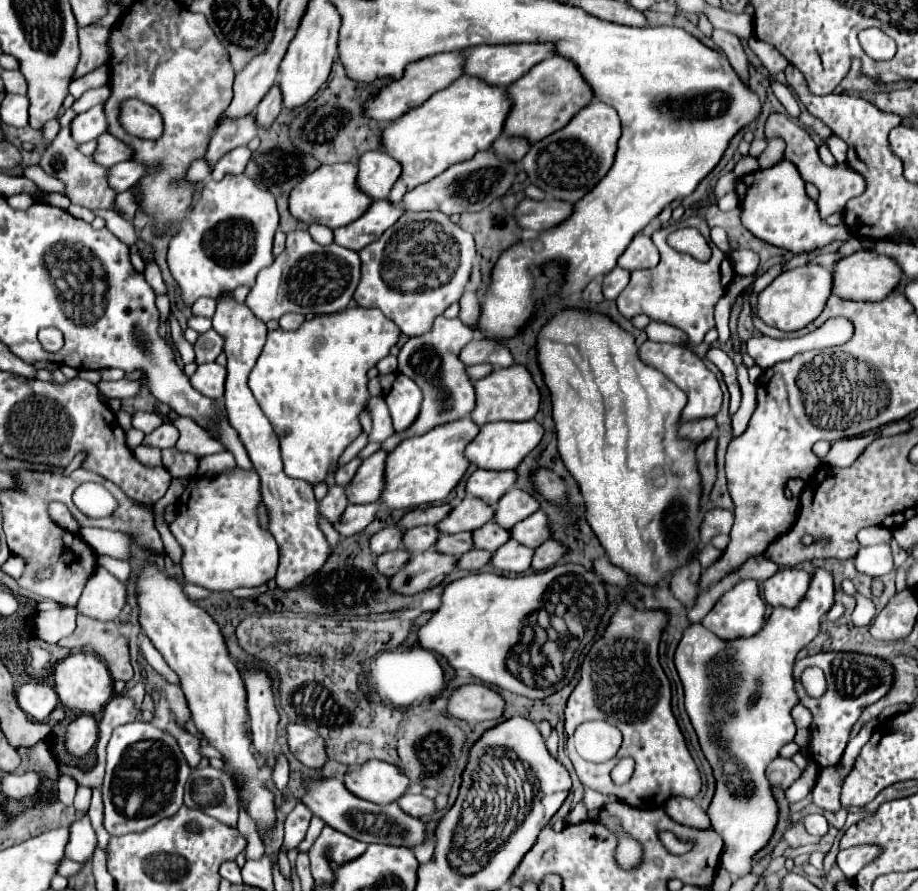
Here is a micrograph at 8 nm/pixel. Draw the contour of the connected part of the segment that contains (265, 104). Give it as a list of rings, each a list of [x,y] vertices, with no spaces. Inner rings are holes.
[[[276,85],[276,87],[272,87],[272,89],[262,97],[262,101],[260,101],[258,109],[256,109],[256,119],[258,119],[258,123],[264,125],[264,127],[268,127],[268,125],[278,117],[280,109],[282,109],[282,93],[278,91],[278,85]]]

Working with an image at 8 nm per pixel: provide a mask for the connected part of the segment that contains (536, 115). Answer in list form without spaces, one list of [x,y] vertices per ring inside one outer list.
[[[552,55],[534,65],[526,75],[516,79],[516,83],[504,87],[504,91],[512,103],[512,109],[506,117],[502,135],[522,137],[528,143],[536,143],[550,133],[562,129],[580,109],[584,109],[594,99],[590,87],[586,85],[574,63],[558,55]]]

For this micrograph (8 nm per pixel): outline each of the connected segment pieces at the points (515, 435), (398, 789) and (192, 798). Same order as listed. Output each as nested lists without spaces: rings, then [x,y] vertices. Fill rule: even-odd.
[[[498,421],[498,423],[484,423],[480,427],[480,433],[472,443],[466,447],[464,455],[466,459],[480,469],[490,469],[490,471],[506,471],[514,469],[542,439],[544,429],[536,421],[522,421],[522,423],[508,423],[508,421]]]
[[[366,761],[360,769],[350,769],[344,775],[344,785],[356,797],[370,803],[392,803],[404,795],[408,777],[402,769],[384,761]]]
[[[196,767],[190,773],[190,779],[186,781],[184,787],[184,803],[186,807],[192,809],[202,809],[206,815],[226,823],[228,827],[236,827],[238,821],[238,793],[234,789],[234,781],[232,777],[222,771],[222,769],[214,769],[214,767]],[[222,799],[226,799],[228,805],[232,805],[230,809],[222,807]]]

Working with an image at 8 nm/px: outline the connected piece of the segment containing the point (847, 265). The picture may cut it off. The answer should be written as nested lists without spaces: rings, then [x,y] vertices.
[[[856,251],[848,257],[834,261],[834,295],[850,301],[882,301],[900,281],[902,269],[890,259],[876,251]]]

